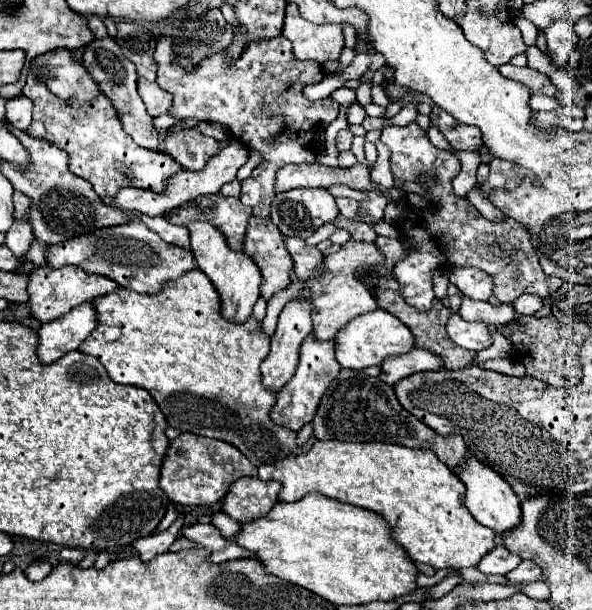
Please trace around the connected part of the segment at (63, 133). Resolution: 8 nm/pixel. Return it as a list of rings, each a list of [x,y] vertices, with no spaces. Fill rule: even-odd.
[[[32,74],[28,76],[22,94],[34,102],[34,118],[28,132],[40,134],[44,140],[68,152],[70,170],[88,180],[98,196],[116,196],[118,190],[124,186],[146,188],[156,194],[162,194],[166,192],[168,178],[180,170],[178,162],[174,162],[168,154],[140,148],[124,132],[118,112],[114,110],[112,102],[104,96],[94,100],[92,104],[60,100],[58,96],[50,94],[46,86],[34,82]]]

